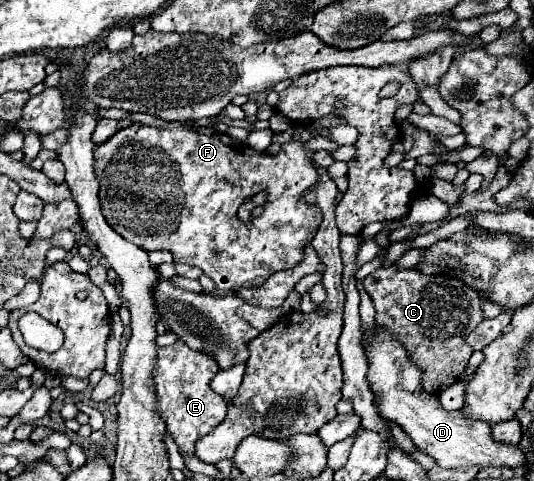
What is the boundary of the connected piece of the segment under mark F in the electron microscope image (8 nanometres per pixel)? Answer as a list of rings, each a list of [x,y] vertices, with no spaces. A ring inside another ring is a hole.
[[[173,122],[169,128],[163,126],[145,126],[145,124],[131,124],[123,130],[119,130],[113,138],[109,138],[109,142],[101,144],[95,148],[97,154],[97,178],[101,182],[101,190],[99,190],[99,198],[101,198],[101,210],[105,212],[105,218],[109,222],[109,226],[113,226],[113,230],[117,230],[125,240],[129,242],[137,242],[137,246],[141,246],[143,250],[169,250],[173,254],[173,258],[177,262],[189,264],[189,266],[197,266],[201,268],[217,286],[217,290],[221,292],[229,292],[229,290],[237,290],[241,286],[259,286],[263,284],[273,272],[281,270],[281,268],[289,268],[295,266],[301,260],[303,248],[311,242],[313,234],[317,232],[317,226],[321,224],[321,210],[315,204],[305,204],[301,202],[301,192],[307,190],[309,186],[313,186],[317,182],[317,168],[313,164],[313,150],[307,148],[305,142],[301,140],[289,140],[287,144],[281,146],[281,152],[277,156],[269,156],[269,154],[261,154],[257,150],[253,150],[251,146],[247,148],[243,142],[237,142],[235,138],[231,138],[229,134],[221,134],[215,128],[191,128],[191,126],[183,126],[179,122]],[[259,188],[279,188],[277,190],[269,190],[269,198],[265,204],[265,212],[263,216],[253,218],[251,222],[243,224],[237,218],[237,208],[243,204],[243,200],[251,194],[255,194]]]

